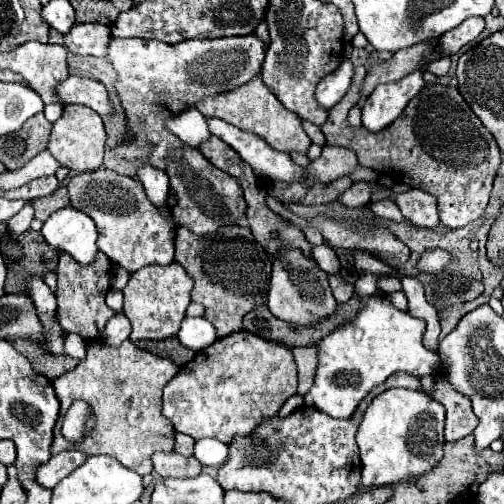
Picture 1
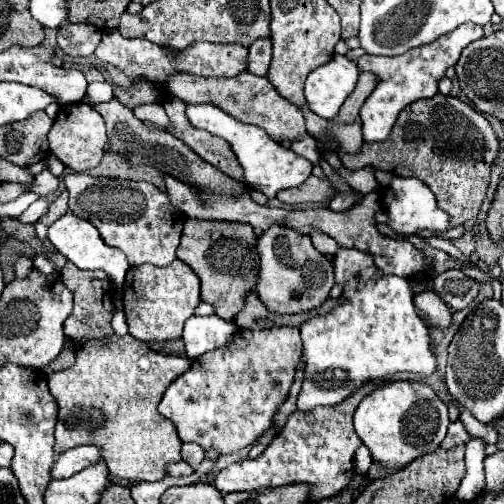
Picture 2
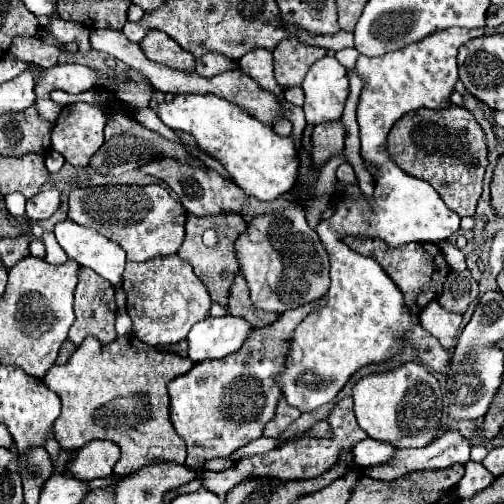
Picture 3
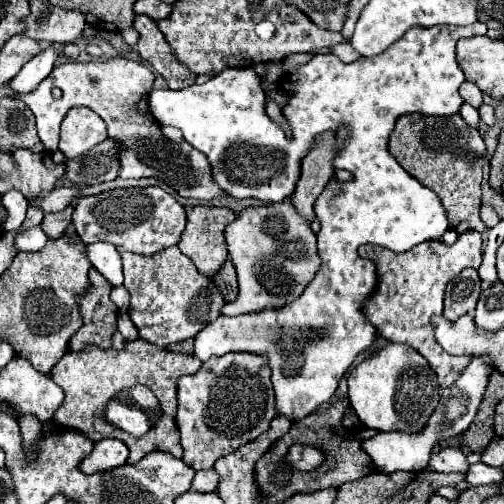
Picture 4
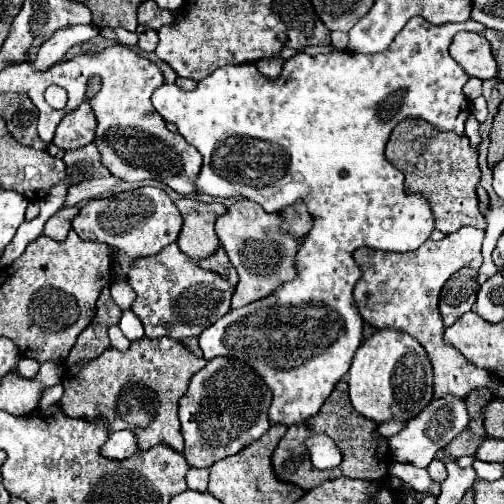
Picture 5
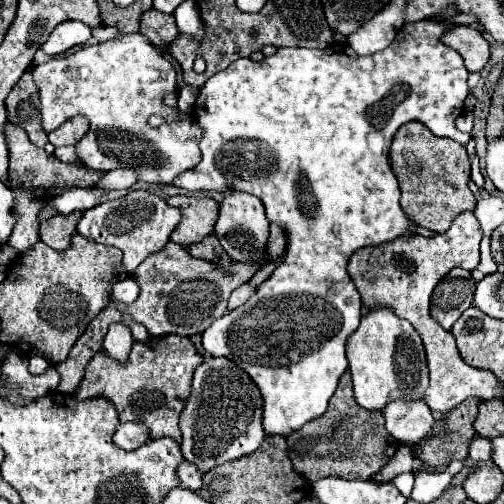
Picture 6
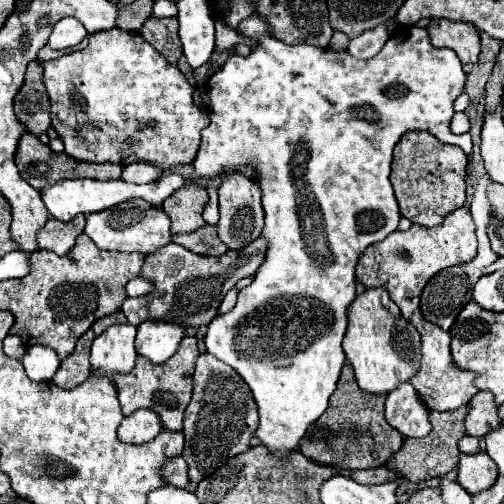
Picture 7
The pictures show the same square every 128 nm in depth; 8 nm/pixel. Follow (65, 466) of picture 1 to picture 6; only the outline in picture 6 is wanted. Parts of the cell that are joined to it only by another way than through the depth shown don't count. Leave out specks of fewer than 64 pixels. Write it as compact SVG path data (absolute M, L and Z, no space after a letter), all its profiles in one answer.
M126 422L126 424L118 424L114 436L112 436L112 442L114 446L118 448L124 448L124 450L136 450L140 448L142 444L146 444L146 440L150 440L148 436L148 428L140 422Z

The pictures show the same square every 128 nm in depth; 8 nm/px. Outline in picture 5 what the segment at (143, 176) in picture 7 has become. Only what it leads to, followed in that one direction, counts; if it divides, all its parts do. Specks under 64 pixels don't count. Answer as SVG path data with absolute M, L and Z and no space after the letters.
M108 176L108 178L92 178L92 180L84 180L84 182L80 182L80 184L72 184L72 186L68 188L64 206L76 206L76 204L80 204L80 202L98 198L100 194L108 192L116 182L118 182L116 176Z

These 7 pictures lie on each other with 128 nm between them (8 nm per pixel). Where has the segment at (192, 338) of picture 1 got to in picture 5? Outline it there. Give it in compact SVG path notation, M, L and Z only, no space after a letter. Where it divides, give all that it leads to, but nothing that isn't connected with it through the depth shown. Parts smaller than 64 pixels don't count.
M416 16L412 20L408 20L408 24L398 32L398 36L394 38L394 42L380 54L352 54L348 50L344 52L332 52L332 54L306 54L306 52L300 52L298 56L290 58L284 68L282 68L282 74L278 80L268 80L264 78L254 64L240 64L240 66L224 66L224 68L218 68L216 72L212 72L208 78L200 80L196 90L190 90L190 92L184 92L180 90L178 86L160 86L156 88L156 92L152 94L152 104L156 108L156 112L166 120L166 122L172 122L176 124L178 132L184 136L184 140L188 144L192 144L204 158L204 164L202 164L202 170L200 170L200 176L196 178L196 186L198 186L198 192L202 194L210 194L210 196L220 196L220 198L232 198L232 196L242 196L242 198L248 198L248 200L254 200L258 202L266 212L280 212L282 208L294 204L294 200L302 200L306 198L308 200L308 210L314 218L314 228L310 230L310 234L304 238L304 244L296 256L296 264L298 264L298 270L300 270L300 276L294 280L294 282L288 282L284 284L284 288L280 288L276 294L264 298L264 300L258 300L258 302L252 302L240 310L230 310L226 316L222 316L216 324L212 324L210 328L206 328L202 334L200 334L200 350L204 352L204 358L206 360L212 360L216 356L230 356L230 358L238 358L238 360L244 360L246 364L250 364L256 372L260 372L260 376L264 378L264 382L268 382L268 388L272 390L272 406L270 406L270 422L278 422L278 424L284 424L284 426L292 426L292 424L300 424L308 418L312 418L320 406L324 404L324 400L330 396L330 392L334 390L334 386L342 380L342 376L348 372L350 368L350 362L352 362L352 356L354 352L358 350L360 346L360 340L362 340L362 326L364 326L364 320L360 318L358 314L358 308L352 300L352 292L354 292L354 286L356 282L360 280L362 276L362 270L360 266L356 264L356 260L352 258L354 250L356 248L362 248L362 246L370 246L370 248L378 248L378 250L394 250L394 252L408 252L408 250L416 250L418 246L422 246L432 230L436 228L434 226L434 216L432 216L432 208L430 208L430 202L422 196L422 194L410 194L406 192L404 188L404 174L394 168L386 156L384 156L384 146L388 142L388 136L390 132L394 130L394 126L408 118L408 116L416 116L416 118L422 118L426 122L430 122L432 126L440 128L440 130L454 130L456 134L464 134L464 122L470 114L470 106L468 106L468 100L462 92L462 86L468 82L468 74L454 62L454 58L448 54L448 46L454 38L456 32L460 30L468 30L468 32L484 32L486 26L474 22L474 20L468 20L468 22L460 22L460 24L444 24L444 26L434 26L434 24L428 24L424 18Z

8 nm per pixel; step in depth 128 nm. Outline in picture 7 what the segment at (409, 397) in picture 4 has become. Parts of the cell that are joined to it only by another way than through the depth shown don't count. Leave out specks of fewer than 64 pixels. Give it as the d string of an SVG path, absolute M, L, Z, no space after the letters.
M384 288L364 290L350 306L348 332L344 336L344 352L354 368L358 386L368 394L390 394L398 384L410 382L420 368L420 334L406 322L398 306Z

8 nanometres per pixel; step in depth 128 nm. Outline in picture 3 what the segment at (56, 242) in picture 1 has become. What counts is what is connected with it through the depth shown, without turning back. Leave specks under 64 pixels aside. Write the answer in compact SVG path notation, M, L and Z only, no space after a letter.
M64 220L54 226L54 236L70 260L92 268L112 286L120 286L126 264L126 252L100 232Z

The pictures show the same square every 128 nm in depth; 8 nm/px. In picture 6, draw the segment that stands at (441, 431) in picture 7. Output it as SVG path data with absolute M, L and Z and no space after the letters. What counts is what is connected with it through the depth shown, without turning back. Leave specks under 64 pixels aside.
M466 398L460 406L450 410L448 414L448 432L440 440L428 440L420 452L420 460L434 468L442 470L452 460L466 460L470 442L476 436L474 420L478 416L478 404L476 398Z

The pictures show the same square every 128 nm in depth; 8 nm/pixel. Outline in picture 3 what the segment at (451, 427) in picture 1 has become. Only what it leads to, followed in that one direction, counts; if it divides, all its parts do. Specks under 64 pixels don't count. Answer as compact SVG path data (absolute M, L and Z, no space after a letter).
M448 430L448 432L442 432L442 436L440 436L436 442L428 444L428 448L397 450L388 462L367 468L365 474L376 480L392 481L416 470L448 468L450 464L456 464L456 462L468 462L468 460L470 460L470 442L468 442L458 430Z

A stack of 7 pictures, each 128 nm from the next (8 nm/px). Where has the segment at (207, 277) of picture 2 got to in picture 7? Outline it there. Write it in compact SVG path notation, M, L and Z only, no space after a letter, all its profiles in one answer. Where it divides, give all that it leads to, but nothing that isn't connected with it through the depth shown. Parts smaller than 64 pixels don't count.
M186 184L176 190L162 202L164 212L168 212L172 220L172 234L186 234L206 226L202 218L202 210L208 202L208 194L198 184Z

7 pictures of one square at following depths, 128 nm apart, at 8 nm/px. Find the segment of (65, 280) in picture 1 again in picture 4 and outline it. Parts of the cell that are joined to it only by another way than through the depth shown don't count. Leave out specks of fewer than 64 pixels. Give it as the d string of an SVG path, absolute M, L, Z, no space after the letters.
M92 268L88 272L88 292L78 298L78 310L84 320L84 326L70 338L72 350L82 350L86 346L108 348L112 334L116 332L116 314L118 308L110 300L112 284Z

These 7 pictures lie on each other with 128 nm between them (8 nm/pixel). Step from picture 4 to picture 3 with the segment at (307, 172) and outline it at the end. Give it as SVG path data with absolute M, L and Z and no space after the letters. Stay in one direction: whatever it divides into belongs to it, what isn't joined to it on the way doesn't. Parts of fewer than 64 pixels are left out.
M342 120L318 124L314 128L312 142L314 142L312 158L314 158L316 166L324 164L330 156L342 152L344 150L344 124L342 124Z

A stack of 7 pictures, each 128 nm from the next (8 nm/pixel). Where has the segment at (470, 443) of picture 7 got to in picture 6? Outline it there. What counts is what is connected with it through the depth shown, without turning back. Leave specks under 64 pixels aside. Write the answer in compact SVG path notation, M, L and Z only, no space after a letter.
M476 436L470 444L470 458L480 460L480 462L490 462L492 460L492 440Z

